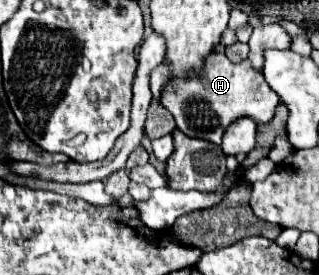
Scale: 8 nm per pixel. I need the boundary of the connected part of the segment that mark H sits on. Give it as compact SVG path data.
M212 52L204 60L202 70L194 70L186 80L174 78L162 90L160 104L176 118L176 128L190 138L202 138L214 144L222 142L222 134L238 118L254 118L258 124L270 122L278 106L278 96L268 88L262 72L254 72L250 60L232 64L226 54Z

